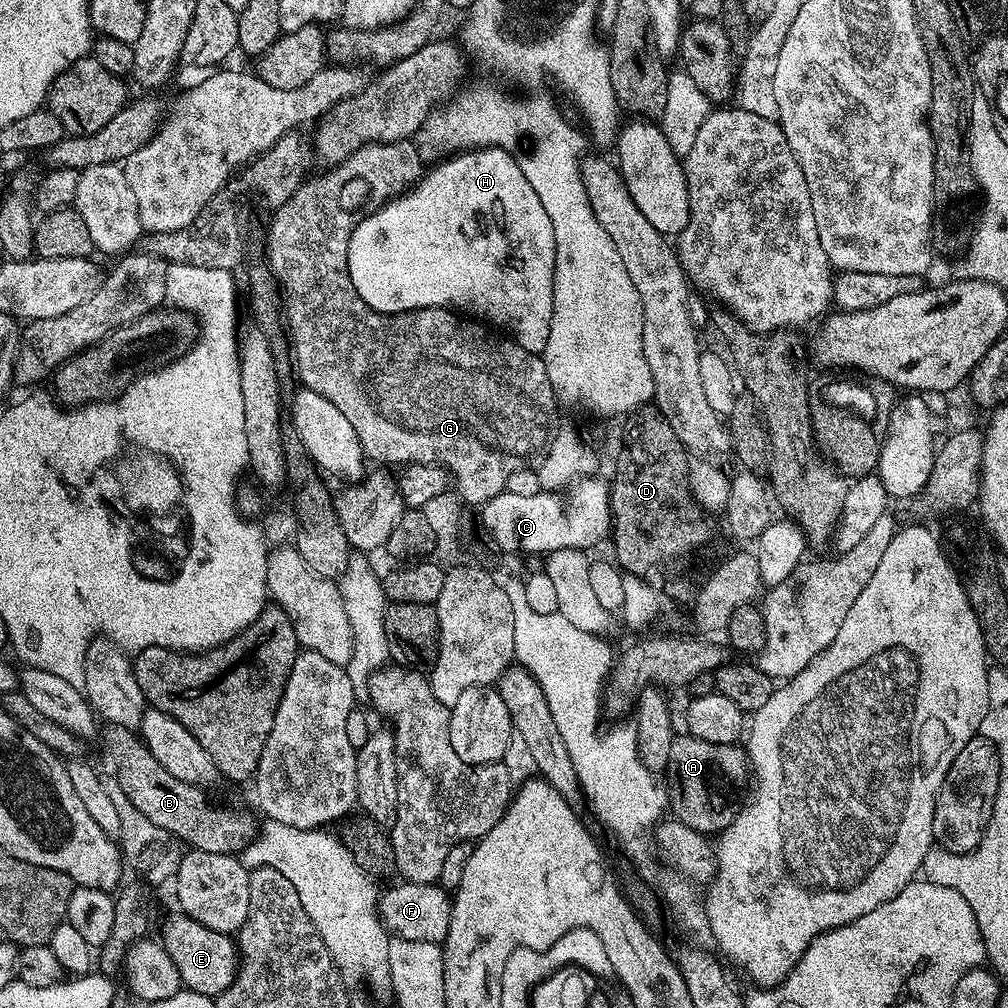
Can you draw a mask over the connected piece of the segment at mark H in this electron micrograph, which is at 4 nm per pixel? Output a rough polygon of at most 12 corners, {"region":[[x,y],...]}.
{"region":[[513,156],[369,211],[376,312],[450,308],[543,354],[554,226]]}

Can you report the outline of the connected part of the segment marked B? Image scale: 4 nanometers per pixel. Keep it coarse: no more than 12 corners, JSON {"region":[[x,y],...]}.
{"region":[[133,729],[102,740],[126,798],[189,849],[238,854],[258,835],[240,808],[174,778]]}

